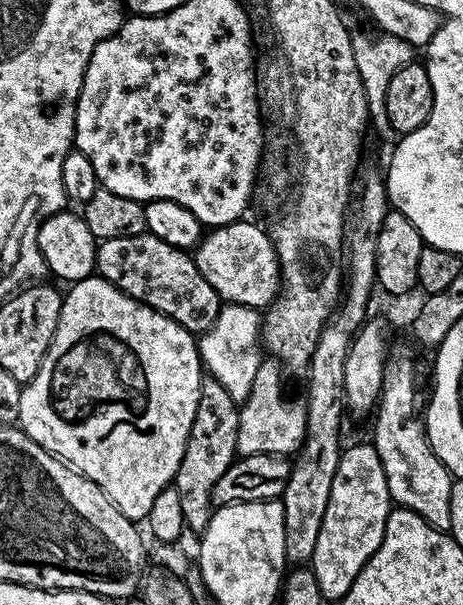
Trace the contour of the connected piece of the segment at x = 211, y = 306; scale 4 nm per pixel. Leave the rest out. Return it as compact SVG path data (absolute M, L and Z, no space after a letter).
M148 232L101 242L97 247L96 273L136 302L166 314L194 336L204 334L215 324L223 305L223 299L203 280L203 272L186 251Z

